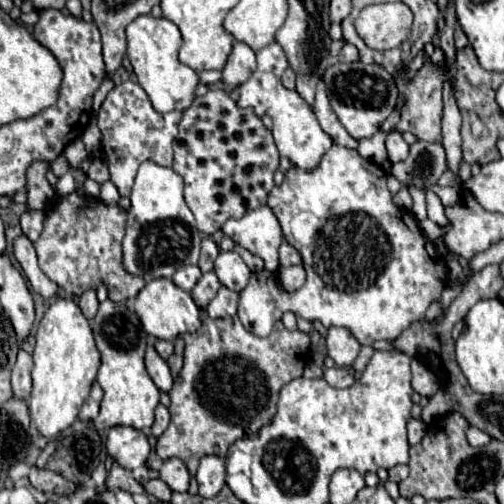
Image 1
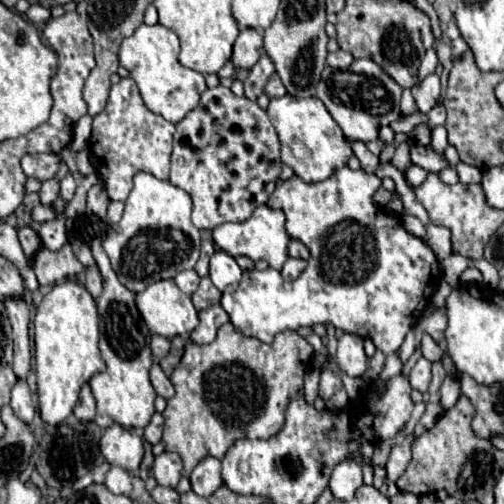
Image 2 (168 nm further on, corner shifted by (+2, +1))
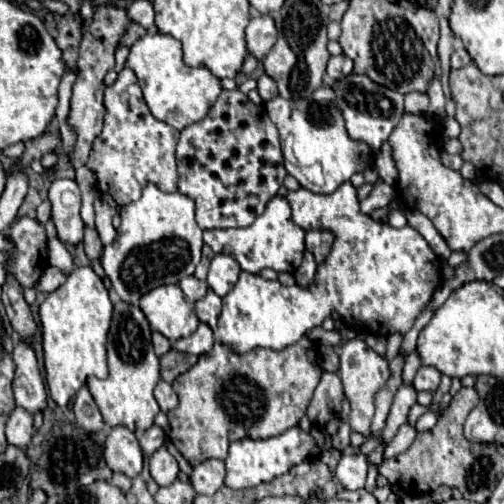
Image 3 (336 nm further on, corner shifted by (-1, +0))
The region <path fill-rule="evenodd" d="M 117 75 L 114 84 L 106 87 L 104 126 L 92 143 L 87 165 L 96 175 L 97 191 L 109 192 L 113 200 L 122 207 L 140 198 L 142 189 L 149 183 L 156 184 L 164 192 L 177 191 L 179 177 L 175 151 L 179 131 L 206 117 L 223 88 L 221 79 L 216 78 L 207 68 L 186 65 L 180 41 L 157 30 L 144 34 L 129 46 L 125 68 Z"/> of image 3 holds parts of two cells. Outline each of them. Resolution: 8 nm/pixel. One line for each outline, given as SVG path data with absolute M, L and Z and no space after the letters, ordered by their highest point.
M157 30L144 34L129 46L125 67L136 75L152 116L177 131L206 117L210 106L223 89L221 79L216 78L207 68L193 68L184 63L183 48L179 40Z
M125 67L117 75L114 84L106 87L104 126L92 143L87 165L96 175L97 191L109 192L122 207L140 198L142 189L149 183L164 192L177 191L175 151L179 131L152 116L132 70Z

